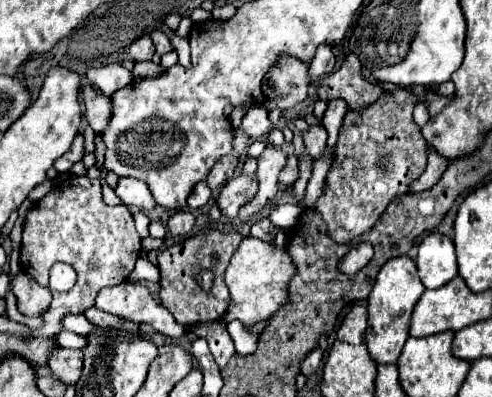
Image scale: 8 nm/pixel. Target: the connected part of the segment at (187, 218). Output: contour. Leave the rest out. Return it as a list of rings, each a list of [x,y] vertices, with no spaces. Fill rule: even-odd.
[[[174,212],[172,216],[170,216],[170,220],[168,220],[168,224],[166,224],[166,228],[168,228],[168,232],[172,234],[172,236],[184,236],[184,234],[188,234],[190,230],[192,230],[192,226],[194,226],[194,214],[192,212]]]

